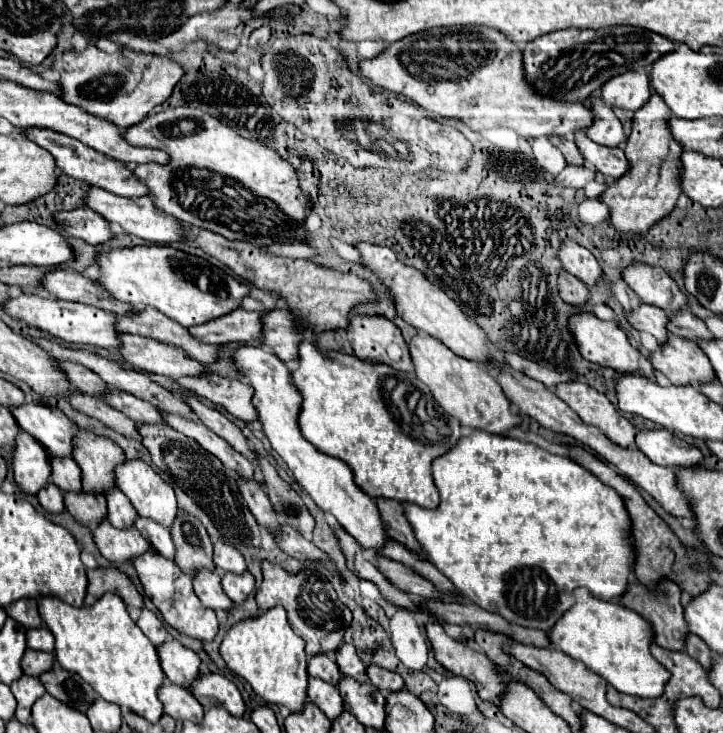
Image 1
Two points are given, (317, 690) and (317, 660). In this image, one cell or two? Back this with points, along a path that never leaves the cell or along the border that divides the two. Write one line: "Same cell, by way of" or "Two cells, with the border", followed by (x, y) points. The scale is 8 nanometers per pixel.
Two cells, with the border (309, 676), (317, 677), (318, 679), (327, 681), (328, 683), (333, 683), (335, 686), (337, 686)

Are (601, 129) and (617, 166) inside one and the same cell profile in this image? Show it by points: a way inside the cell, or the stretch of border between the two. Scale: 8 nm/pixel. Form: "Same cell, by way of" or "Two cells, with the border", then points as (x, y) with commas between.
Two cells, with the border (586, 130), (586, 137), (588, 137), (588, 139), (591, 139), (594, 143), (602, 144), (604, 147), (613, 148), (622, 146)

